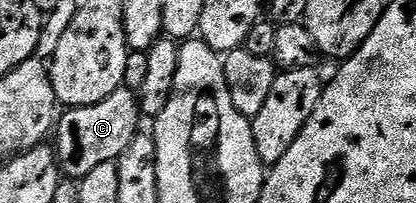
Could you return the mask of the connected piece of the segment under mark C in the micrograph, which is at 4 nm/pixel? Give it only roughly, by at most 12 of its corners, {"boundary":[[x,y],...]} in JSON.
{"boundary":[[126,86],[58,117],[53,147],[64,177],[82,178],[140,131]]}

